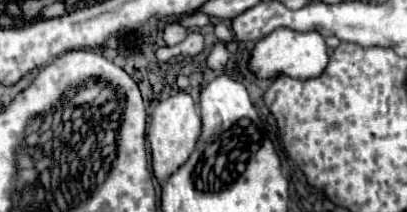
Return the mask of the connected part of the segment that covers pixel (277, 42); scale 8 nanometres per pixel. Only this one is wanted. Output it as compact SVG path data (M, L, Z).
M276 28L272 34L264 36L256 42L250 58L250 70L258 78L276 78L276 76L290 76L298 80L318 78L328 66L328 46L324 36L318 32L294 32L290 28Z

